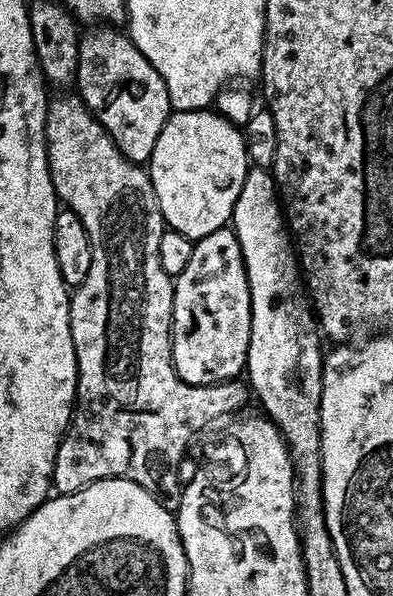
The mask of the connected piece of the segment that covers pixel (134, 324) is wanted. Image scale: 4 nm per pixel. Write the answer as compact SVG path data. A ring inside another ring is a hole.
M74 92L67 93L64 97L52 96L50 98L47 107L45 135L47 136L49 175L55 188L55 196L68 210L75 212L79 216L91 242L92 251L92 265L89 267L88 274L85 275L84 281L81 282L78 288L74 290L71 298L71 338L75 348L75 368L79 371L79 379L75 382L75 407L71 414L71 423L67 426L67 433L63 437L63 442L60 443L59 450L55 456L55 466L51 476L54 492L59 495L75 493L79 489L84 489L86 485L92 485L94 481L104 481L107 477L120 477L126 481L137 483L145 491L149 491L159 500L161 507L172 511L178 510L181 496L179 464L182 463L183 456L187 453L187 444L195 436L196 440L212 423L238 414L246 406L243 404L246 403L247 397L249 401L248 386L239 379L218 381L216 385L190 385L182 381L177 375L175 364L171 361L171 312L173 311L175 286L171 276L161 267L159 248L161 247L161 235L165 228L165 222L159 210L157 195L153 191L150 172L142 164L129 160L119 150L117 143L113 143L109 131L105 131L105 127L101 127L99 120L88 111L87 104Z

